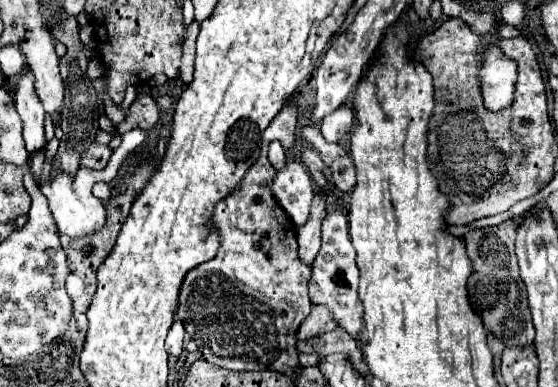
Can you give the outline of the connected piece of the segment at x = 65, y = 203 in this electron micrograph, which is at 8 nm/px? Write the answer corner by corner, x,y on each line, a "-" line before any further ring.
134,128
132,132
126,132
126,134
122,136
122,146
112,154
108,166
106,166
104,170
100,170
100,172
98,172
98,170
88,170
88,168
84,168
84,166
80,164
80,168
76,170
76,174
68,174
66,170
60,168
60,164
58,164
56,160
50,160
50,162
48,162
48,164
50,164
48,176
46,176
44,184
40,186
40,190
42,190
42,194
44,194
46,200
48,200
50,212
52,212
52,216
54,216
54,222
56,222
56,226
58,226
60,232
68,234
70,238
82,238
82,236
86,236
86,234
92,234
92,232
102,230
102,226
104,226
104,222
106,222
106,210
104,210
102,202
92,194
92,186
94,186
98,180
104,180
104,182
110,184
110,182
116,178
116,174
118,174
120,164
124,162
124,158
126,158
132,150
136,150
136,148
144,142
144,138
146,138
146,132
140,130
140,128

